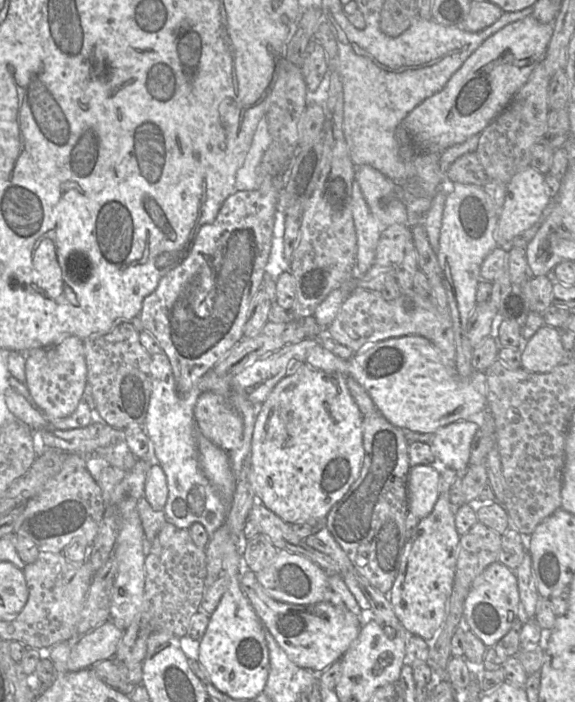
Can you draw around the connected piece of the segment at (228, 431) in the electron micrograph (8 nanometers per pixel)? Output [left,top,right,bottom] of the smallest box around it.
[194,391,244,452]

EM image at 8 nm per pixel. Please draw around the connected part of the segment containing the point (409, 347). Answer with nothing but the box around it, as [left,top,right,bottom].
[305,336,487,434]

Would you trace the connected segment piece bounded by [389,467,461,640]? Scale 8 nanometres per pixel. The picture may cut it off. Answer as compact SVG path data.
M451 468L441 469L439 495L432 512L422 518L404 545L395 582L389 592L393 610L409 635L424 640L437 637L453 591L460 535L455 526L455 508L450 503L449 489L458 477Z

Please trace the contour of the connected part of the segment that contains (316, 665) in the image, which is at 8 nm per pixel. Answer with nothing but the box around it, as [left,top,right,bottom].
[240,570,361,671]

